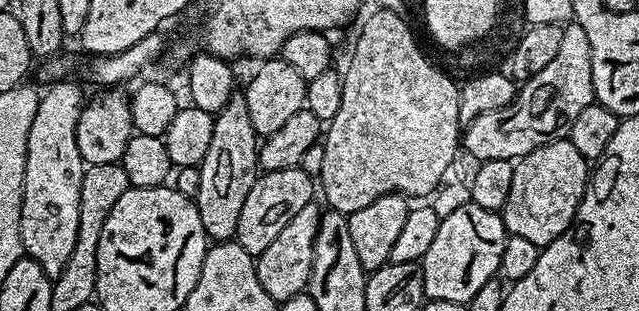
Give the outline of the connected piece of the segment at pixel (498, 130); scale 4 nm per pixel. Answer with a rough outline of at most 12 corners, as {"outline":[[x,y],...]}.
{"outline":[[584,27],[564,28],[556,59],[511,105],[468,122],[478,163],[517,162],[563,140],[593,104]]}

